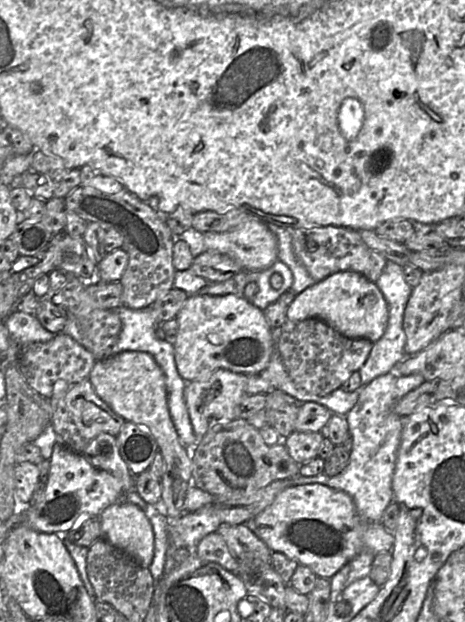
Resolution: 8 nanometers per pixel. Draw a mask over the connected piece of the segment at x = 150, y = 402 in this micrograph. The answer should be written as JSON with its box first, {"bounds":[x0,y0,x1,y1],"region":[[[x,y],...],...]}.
{"bounds":[88,351,192,518],"region":[[[124,351],[96,361],[88,379],[98,396],[125,421],[147,425],[153,434],[158,452],[164,458],[164,472],[160,478],[162,506],[158,512],[167,518],[177,518],[185,513],[186,491],[192,485],[191,451],[181,442],[171,419],[165,376],[154,357],[143,351]]]}

